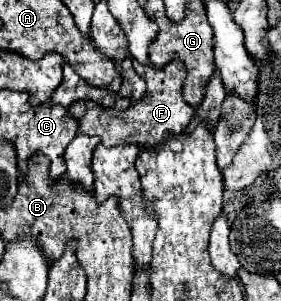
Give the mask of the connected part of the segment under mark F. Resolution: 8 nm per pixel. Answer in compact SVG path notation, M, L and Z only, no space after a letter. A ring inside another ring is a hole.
M133 60L133 64L135 64L135 72L147 82L145 96L133 106L125 110L115 110L115 108L105 110L101 106L93 106L91 102L77 102L77 106L69 106L71 116L81 122L79 132L99 136L103 146L119 146L125 142L127 144L147 144L147 146L157 144L165 140L169 134L181 134L195 114L195 110L181 96L181 88L185 80L185 66L181 64L181 60L173 60L161 68L141 64L137 60Z

